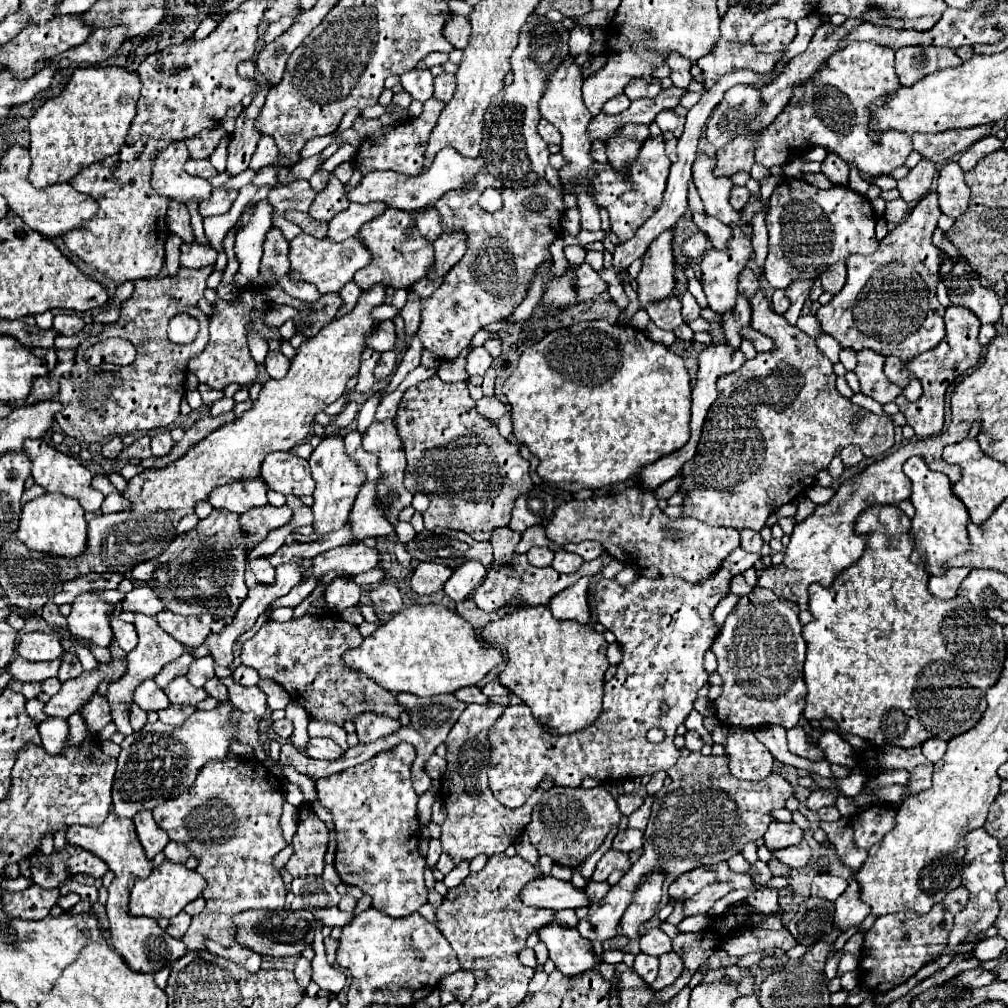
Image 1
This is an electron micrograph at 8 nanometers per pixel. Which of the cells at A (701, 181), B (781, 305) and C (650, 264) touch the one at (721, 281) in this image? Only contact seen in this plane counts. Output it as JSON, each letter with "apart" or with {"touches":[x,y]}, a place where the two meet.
{"A":{"touches":[741,230]},"B":"apart","C":"apart"}

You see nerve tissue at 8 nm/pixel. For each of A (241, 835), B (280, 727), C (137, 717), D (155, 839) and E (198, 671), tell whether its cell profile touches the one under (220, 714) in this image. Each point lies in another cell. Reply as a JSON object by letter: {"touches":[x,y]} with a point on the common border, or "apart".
{"A":{"touches":[194,781]},"B":"apart","C":{"touches":[140,729]},"D":{"touches":[141,812]},"E":"apart"}

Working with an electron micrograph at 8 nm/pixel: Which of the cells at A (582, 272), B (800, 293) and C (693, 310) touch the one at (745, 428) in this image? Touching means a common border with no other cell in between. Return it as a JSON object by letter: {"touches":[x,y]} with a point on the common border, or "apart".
{"A":"apart","B":{"touches":[787,321]},"C":"apart"}

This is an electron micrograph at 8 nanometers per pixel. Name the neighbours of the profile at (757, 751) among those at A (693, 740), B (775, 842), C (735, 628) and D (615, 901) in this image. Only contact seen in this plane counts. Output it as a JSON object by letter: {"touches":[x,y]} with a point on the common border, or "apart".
{"A":"apart","B":"apart","C":{"touches":[741,728]},"D":{"touches":[739,777]}}

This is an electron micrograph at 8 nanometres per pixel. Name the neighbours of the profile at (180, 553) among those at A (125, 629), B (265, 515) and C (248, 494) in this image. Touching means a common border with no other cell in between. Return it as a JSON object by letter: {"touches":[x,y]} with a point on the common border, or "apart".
{"A":"apart","B":{"touches":[246,532]},"C":{"touches":[227,510]}}

